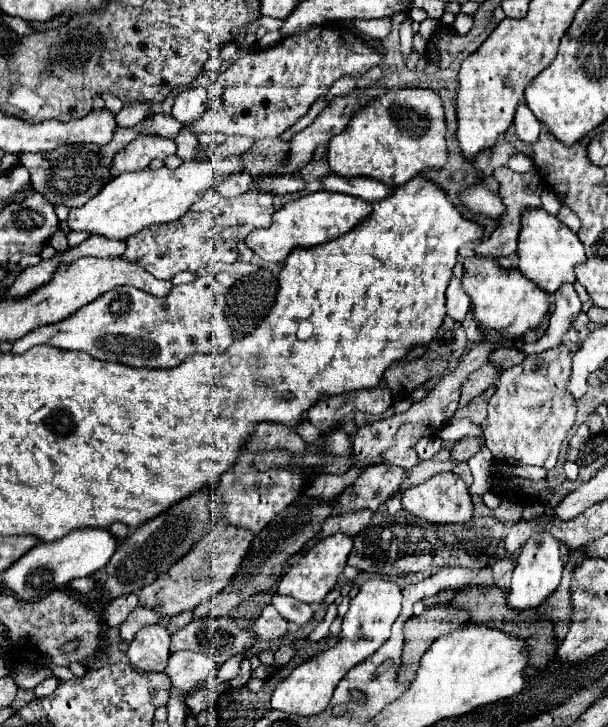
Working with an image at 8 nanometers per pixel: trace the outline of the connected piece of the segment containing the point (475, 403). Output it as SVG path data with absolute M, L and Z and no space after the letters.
M493 386L487 388L481 396L473 398L465 408L459 408L455 412L455 418L469 418L473 424L479 424L479 426L485 424L485 420L487 420L487 402L493 396L493 392L495 392Z

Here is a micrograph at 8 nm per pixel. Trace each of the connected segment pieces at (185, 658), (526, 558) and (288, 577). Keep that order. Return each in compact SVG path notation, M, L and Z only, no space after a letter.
M175 652L169 656L165 674L171 678L177 690L189 692L197 684L205 682L209 678L209 672L213 674L215 670L217 664L203 652Z
M533 532L531 538L523 544L521 554L517 558L517 566L513 570L513 580L509 588L509 606L517 610L537 608L561 582L563 560L561 560L561 544L557 538L549 536L549 532Z
M337 532L333 536L317 540L315 546L311 550L307 550L303 554L303 558L297 564L289 566L287 572L281 576L279 594L289 594L289 596L293 596L293 598L297 598L299 602L305 602L305 604L321 602L325 598L325 594L337 582L339 574L343 572L343 568L347 564L347 556L349 556L351 550L353 550L353 538L345 536L343 532Z

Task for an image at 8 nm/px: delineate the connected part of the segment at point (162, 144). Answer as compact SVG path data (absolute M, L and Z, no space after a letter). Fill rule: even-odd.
M137 136L127 148L123 148L111 168L111 176L119 176L123 172L133 172L147 168L153 158L167 158L177 152L177 144L173 138L165 136Z

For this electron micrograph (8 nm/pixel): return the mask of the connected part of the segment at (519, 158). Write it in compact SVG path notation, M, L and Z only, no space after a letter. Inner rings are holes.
M517 154L517 156L513 156L513 158L509 160L507 166L509 166L511 170L515 170L515 172L529 172L529 170L533 168L533 160L527 158L525 154Z

